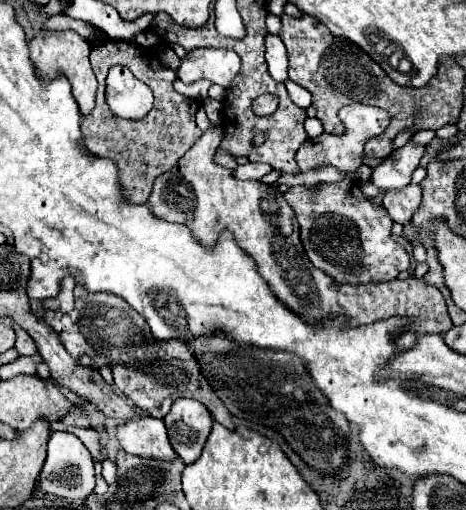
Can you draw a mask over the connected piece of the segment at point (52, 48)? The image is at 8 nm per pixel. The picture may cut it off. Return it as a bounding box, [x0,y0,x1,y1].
[29,29,97,115]

